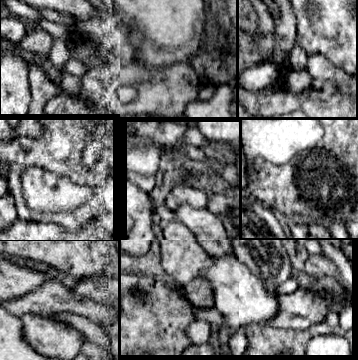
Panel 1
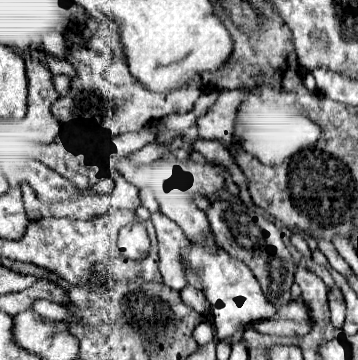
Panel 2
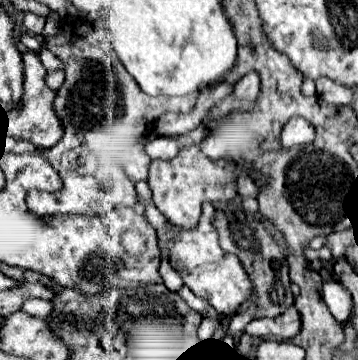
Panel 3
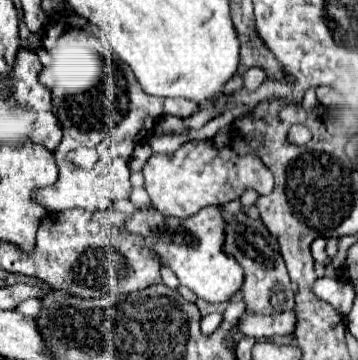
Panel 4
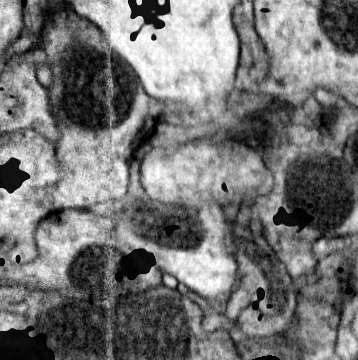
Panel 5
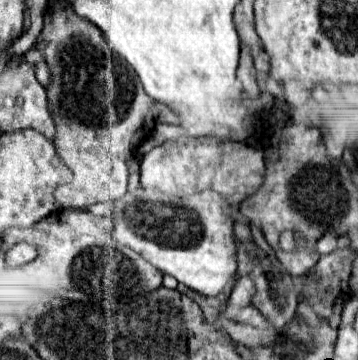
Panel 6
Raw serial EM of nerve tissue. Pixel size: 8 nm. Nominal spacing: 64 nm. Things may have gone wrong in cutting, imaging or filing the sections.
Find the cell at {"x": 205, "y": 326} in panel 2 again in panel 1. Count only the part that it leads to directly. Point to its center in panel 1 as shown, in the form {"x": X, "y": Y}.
{"x": 201, "y": 332}

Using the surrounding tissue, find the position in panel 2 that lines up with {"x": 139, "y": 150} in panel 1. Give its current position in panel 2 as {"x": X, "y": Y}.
{"x": 132, "y": 148}

